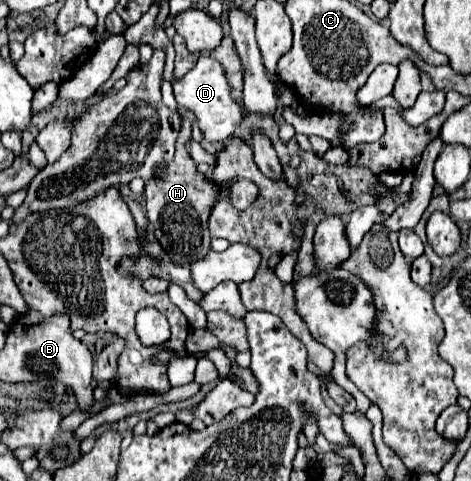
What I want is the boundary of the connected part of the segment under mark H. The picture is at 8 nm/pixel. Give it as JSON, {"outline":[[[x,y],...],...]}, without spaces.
{"outline":[[[182,121],[182,129],[176,141],[176,155],[170,165],[166,165],[166,173],[158,173],[158,177],[150,179],[144,187],[146,197],[146,213],[152,225],[152,231],[170,261],[180,265],[190,265],[202,259],[204,253],[210,251],[210,235],[208,235],[208,215],[210,207],[216,201],[216,187],[206,181],[204,175],[196,171],[194,161],[188,155],[188,139],[190,139],[190,121]]]}

